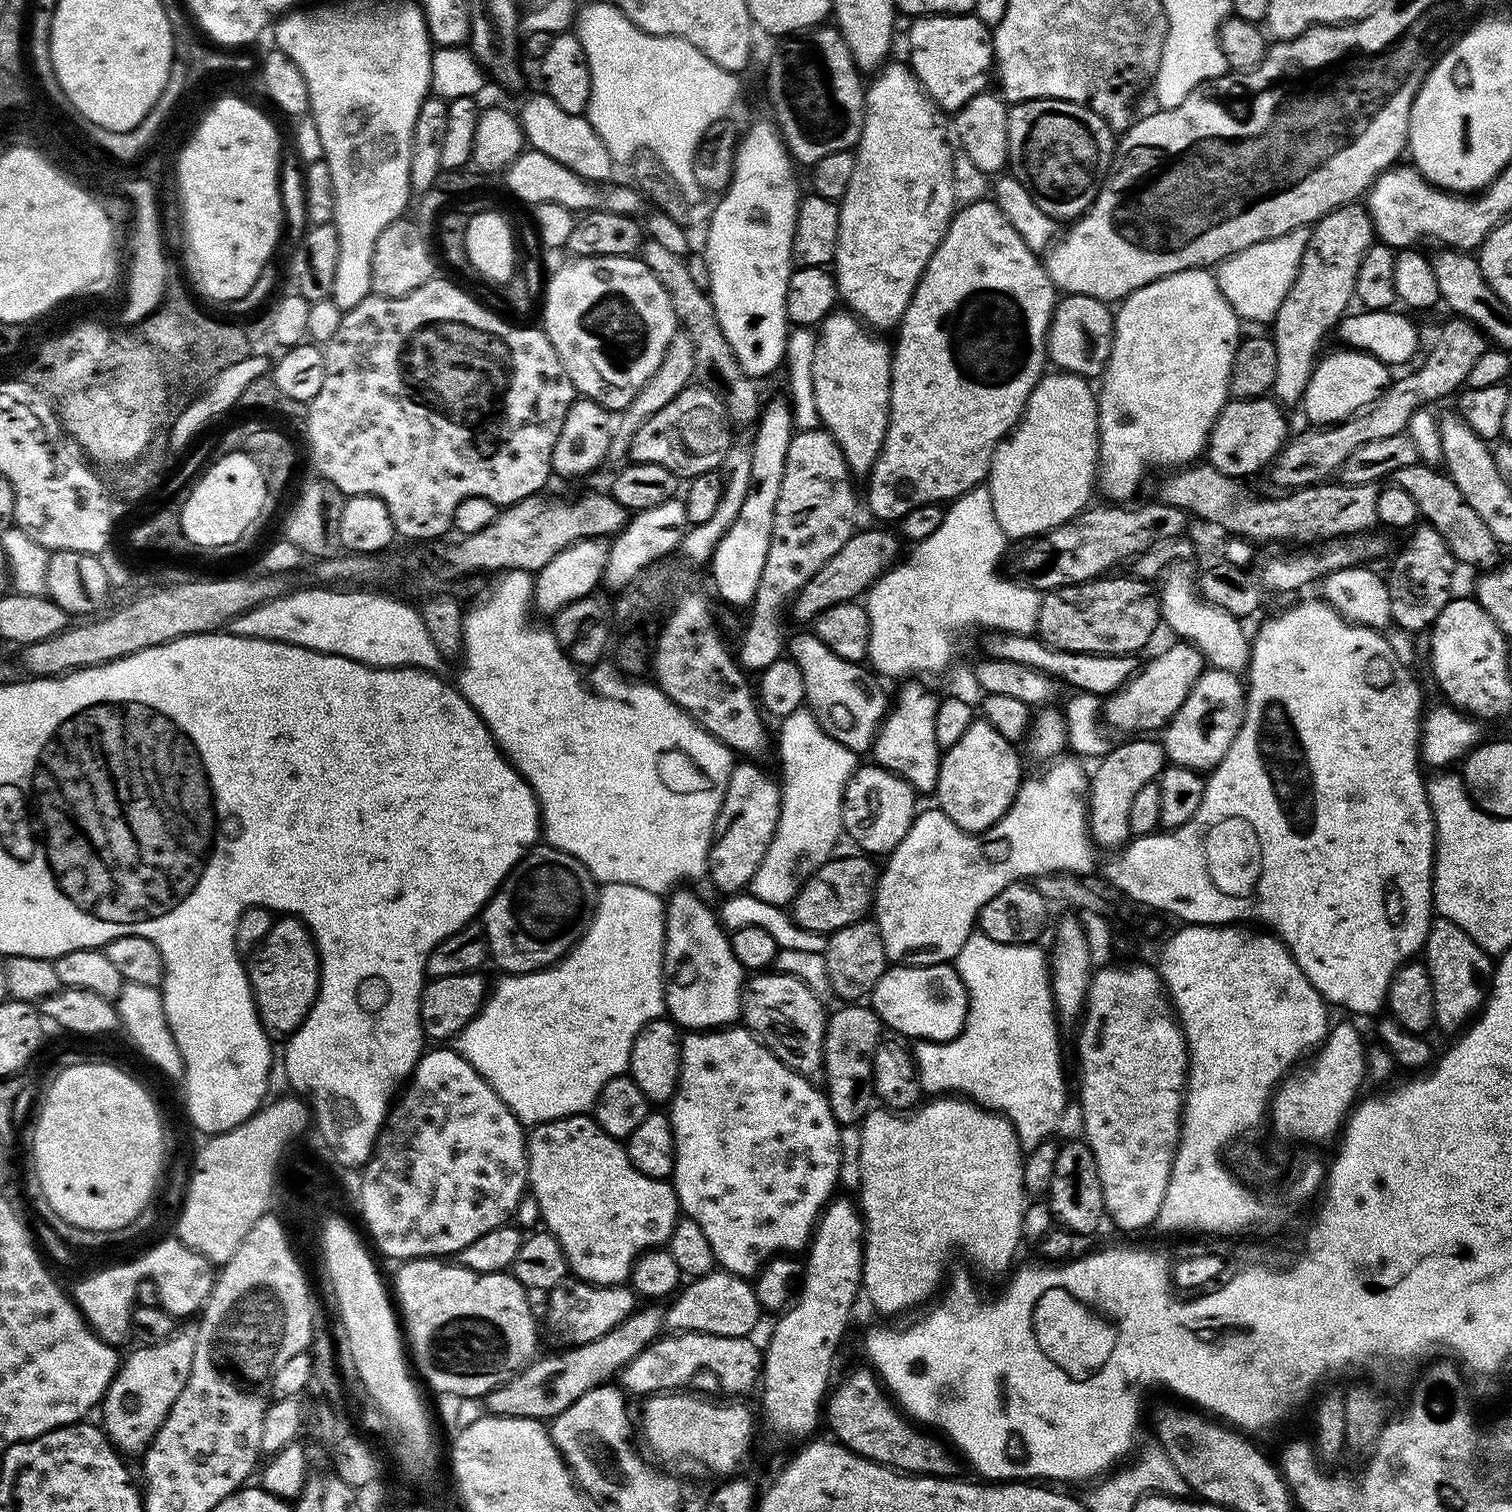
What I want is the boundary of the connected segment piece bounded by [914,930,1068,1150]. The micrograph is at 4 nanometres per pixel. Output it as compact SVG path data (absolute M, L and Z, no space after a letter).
M979 930L966 938L954 961L956 973L968 991L968 1017L964 1031L953 1040L926 1040L915 1045L914 1059L920 1086L928 1094L955 1094L990 1112L999 1112L1012 1123L1021 1149L1041 1144L1053 1135L1068 1108L1068 1084L1064 1081L1064 1056L1060 1053L1060 1031L1052 1001L1050 960L1039 943L1007 944L994 942Z

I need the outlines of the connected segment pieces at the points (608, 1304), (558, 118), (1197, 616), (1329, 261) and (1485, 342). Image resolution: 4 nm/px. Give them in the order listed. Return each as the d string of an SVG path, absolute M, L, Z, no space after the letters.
M569 1278L564 1280L558 1286L554 1286L551 1292L547 1293L548 1300L548 1324L561 1336L562 1339L568 1340L569 1345L575 1346L594 1342L598 1338L605 1336L614 1326L618 1326L627 1317L632 1315L638 1307L638 1297L631 1287L624 1284L587 1284L585 1280Z
M547 94L532 96L518 111L521 128L524 129L524 139L535 151L550 154L554 162L562 162L584 180L593 182L611 181L614 161L606 150L602 138L593 130L592 124L584 116L566 114L562 106L558 106Z
M1171 572L1163 577L1164 585L1158 588L1160 614L1166 628L1168 624L1169 630L1176 635L1173 637L1193 644L1211 667L1243 673L1250 659L1250 636L1249 633L1244 633L1244 628L1240 625L1243 623L1226 610L1208 603L1200 595L1197 581L1193 577L1191 580L1184 572Z
M1360 202L1343 204L1311 225L1296 280L1290 286L1282 306L1278 306L1276 319L1270 324L1270 339L1278 350L1278 370L1272 392L1281 405L1299 405L1303 401L1304 391L1318 359L1316 351L1327 338L1328 331L1331 328L1333 331L1349 311L1348 303L1353 303L1356 294L1362 254L1366 254L1373 242L1372 219L1367 207Z
M1451 318L1440 328L1436 341L1427 349L1424 369L1409 371L1401 380L1393 379L1388 389L1363 412L1331 426L1316 426L1312 432L1300 432L1291 437L1271 465L1272 480L1280 490L1310 488L1331 481L1339 473L1354 450L1368 442L1399 436L1407 429L1411 416L1417 409L1427 409L1443 396L1459 393L1468 383L1474 362L1490 347L1490 340L1480 328L1463 318Z

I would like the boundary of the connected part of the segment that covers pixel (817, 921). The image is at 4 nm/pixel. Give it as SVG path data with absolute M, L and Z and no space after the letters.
M864 854L840 856L837 860L825 859L820 869L801 883L790 905L790 915L799 927L807 931L831 934L856 924L869 915L874 904L878 868Z

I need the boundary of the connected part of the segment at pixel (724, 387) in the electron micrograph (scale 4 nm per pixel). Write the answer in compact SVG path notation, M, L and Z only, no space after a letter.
M645 239L642 245L642 259L654 274L654 278L662 282L662 290L666 290L674 306L679 327L688 333L690 342L694 342L695 383L718 397L724 407L724 413L728 416L729 425L755 425L762 411L762 399L760 400L760 392L756 389L757 381L747 376L742 366L738 366L738 358L734 358L730 342L726 342L726 334L722 334L722 326L718 326L718 314L712 305L711 295L693 283L685 257L665 250L659 242Z

